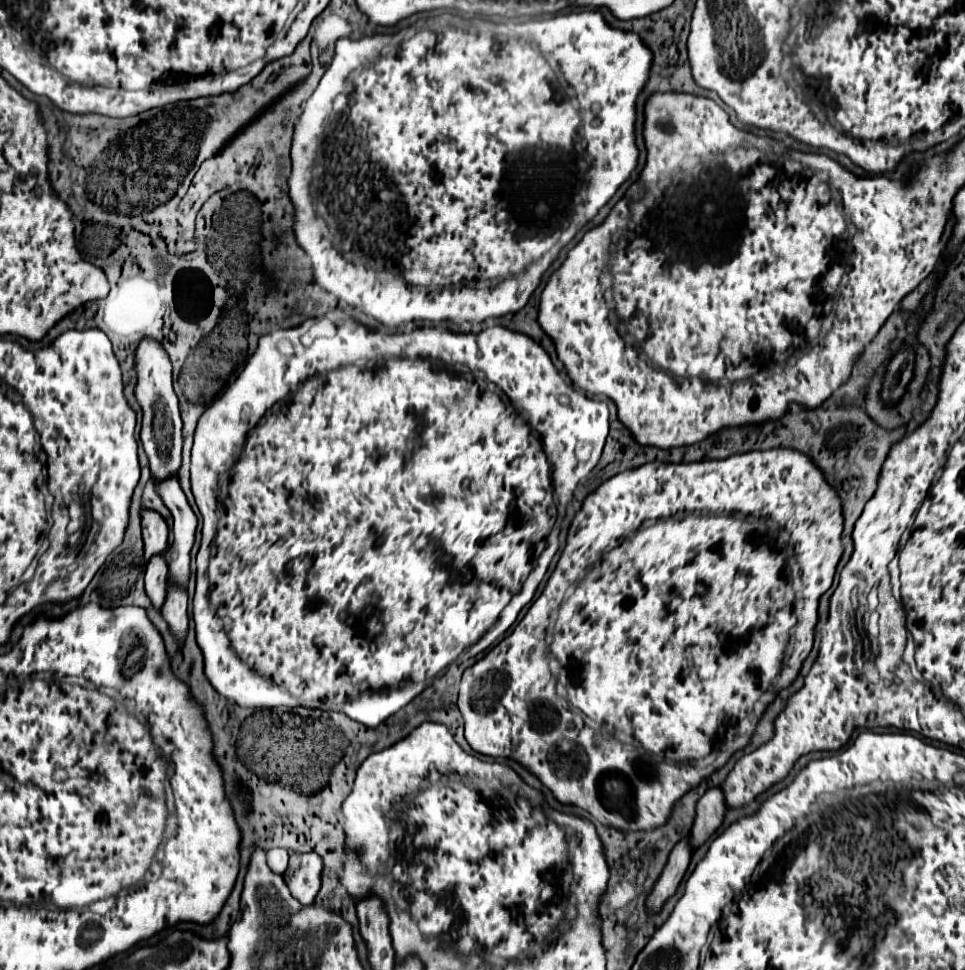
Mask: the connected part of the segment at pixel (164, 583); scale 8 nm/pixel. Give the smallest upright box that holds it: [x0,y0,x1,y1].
[146,556,168,612]

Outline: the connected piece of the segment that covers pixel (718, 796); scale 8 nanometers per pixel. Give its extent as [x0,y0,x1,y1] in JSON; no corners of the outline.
[692,786,726,848]

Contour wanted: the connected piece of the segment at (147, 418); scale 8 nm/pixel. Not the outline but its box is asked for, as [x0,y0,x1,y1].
[134,340,182,482]

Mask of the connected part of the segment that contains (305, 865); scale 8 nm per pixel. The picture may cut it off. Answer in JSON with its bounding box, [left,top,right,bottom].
[284,854,322,904]

